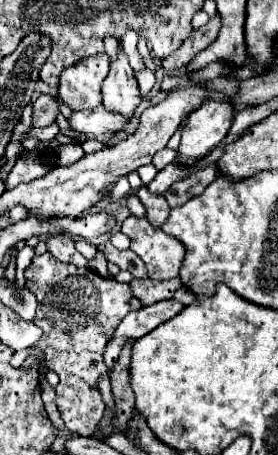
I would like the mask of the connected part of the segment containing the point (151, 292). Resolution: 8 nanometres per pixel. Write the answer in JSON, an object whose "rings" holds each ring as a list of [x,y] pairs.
{"rings":[[[134,279],[132,293],[142,301],[142,305],[152,305],[158,299],[170,299],[176,289],[182,287],[182,281],[168,279],[168,281],[152,281],[152,279]]]}

